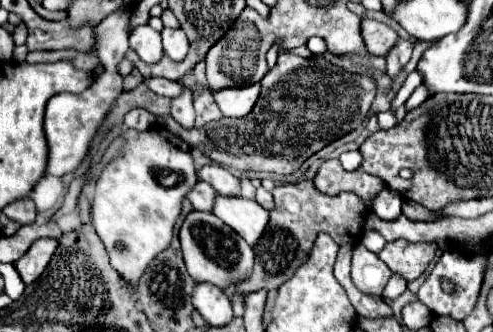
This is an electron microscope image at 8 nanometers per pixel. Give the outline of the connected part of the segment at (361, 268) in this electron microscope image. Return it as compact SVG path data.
M359 243L353 249L351 277L359 291L363 291L367 295L381 295L391 277L391 269L385 263L381 263L381 259L375 253L367 251Z

